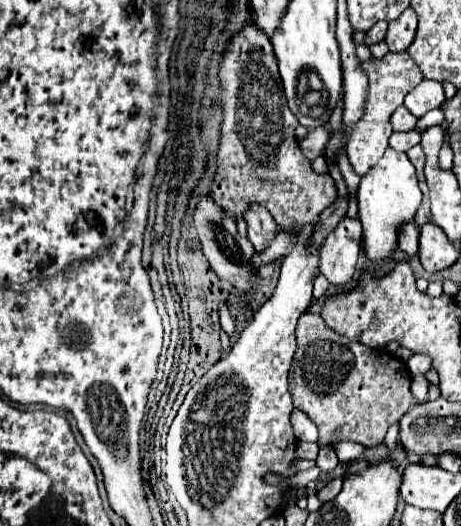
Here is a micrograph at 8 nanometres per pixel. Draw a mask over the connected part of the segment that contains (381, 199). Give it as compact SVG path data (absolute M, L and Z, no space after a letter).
M387 148L385 156L361 178L357 190L357 218L363 226L365 256L375 264L375 268L393 258L393 252L397 248L397 234L407 222L415 220L415 212L421 206L421 198L423 196L417 184L415 166L409 162L407 154L395 152L391 148Z

